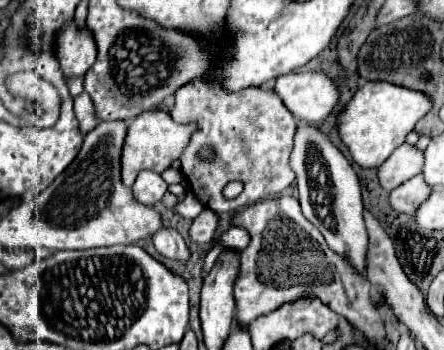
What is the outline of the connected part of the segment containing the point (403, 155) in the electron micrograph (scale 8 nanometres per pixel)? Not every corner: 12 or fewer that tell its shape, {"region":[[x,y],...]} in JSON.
{"region":[[403,144],[377,168],[391,192],[423,168],[423,152]]}

